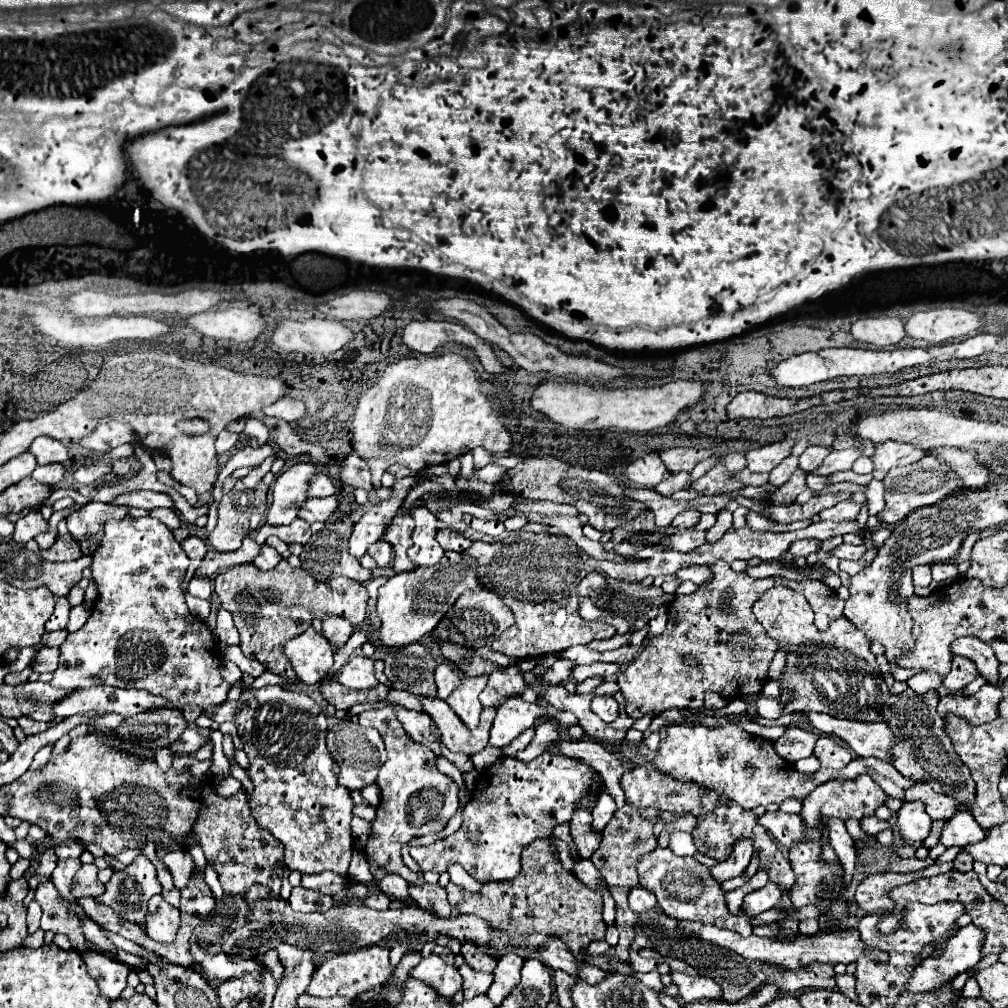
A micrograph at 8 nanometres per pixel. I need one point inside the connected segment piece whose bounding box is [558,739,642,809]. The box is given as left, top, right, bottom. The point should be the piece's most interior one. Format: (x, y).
(598, 758)

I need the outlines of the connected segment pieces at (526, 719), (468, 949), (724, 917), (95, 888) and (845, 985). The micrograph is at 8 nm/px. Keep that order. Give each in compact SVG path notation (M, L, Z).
M520 697L508 699L496 711L496 717L494 717L494 723L490 729L490 745L506 747L522 731L540 723L546 717L548 717L548 711L536 703L530 705L530 703L522 701Z
M468 941L468 943L462 945L462 951L460 951L460 953L464 955L466 963L472 965L474 969L480 969L480 971L494 971L494 967L496 967L496 957L494 957L494 955L488 955L486 951L488 951L486 947Z
M656 847L648 855L640 857L638 875L640 875L640 885L656 895L658 905L662 907L664 915L678 919L678 921L690 919L690 921L714 923L724 929L736 931L743 937L752 935L752 931L754 931L752 917L746 915L744 909L740 909L738 915L730 915L730 911L726 907L726 899L724 899L726 891L712 877L710 867L698 863L694 857L678 857L670 847L666 847L666 849Z
M94 863L80 867L80 871L74 875L74 887L72 887L74 899L78 899L80 895L100 897L106 891L106 885L98 881L96 873L98 873L98 867Z
M848 973L837 974L835 980L839 991L844 993L844 995L848 995L853 1001L856 1001L856 980L854 975Z

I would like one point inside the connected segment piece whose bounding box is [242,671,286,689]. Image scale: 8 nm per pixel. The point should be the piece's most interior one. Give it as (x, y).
(267, 678)

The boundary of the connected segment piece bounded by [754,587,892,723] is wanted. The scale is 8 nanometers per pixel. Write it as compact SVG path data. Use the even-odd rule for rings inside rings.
M772 587L768 589L756 603L754 603L754 615L764 625L766 633L770 637L776 637L780 647L788 645L788 661L784 673L778 677L782 681L782 689L792 689L796 697L792 703L788 703L784 709L786 713L806 713L806 711L818 711L828 713L832 717L850 719L850 721L882 721L882 709L888 705L888 699L892 697L882 671L876 663L876 657L870 653L870 641L866 635L856 629L846 617L840 617L838 621L832 621L828 631L818 631L814 627L812 607L808 605L806 597L788 589L788 587Z

